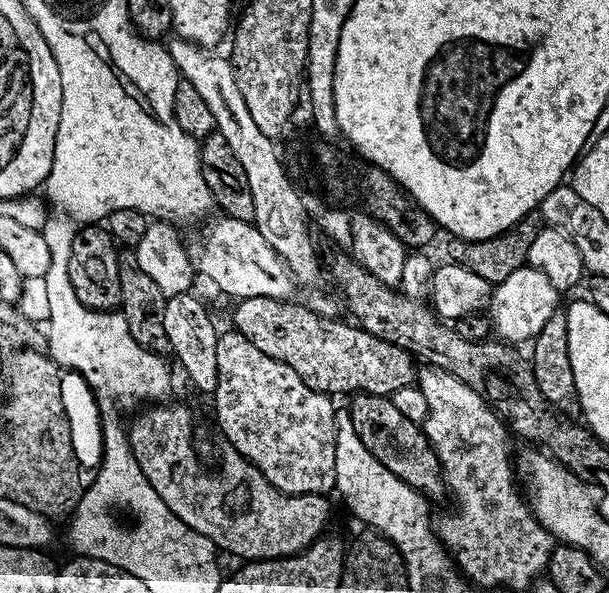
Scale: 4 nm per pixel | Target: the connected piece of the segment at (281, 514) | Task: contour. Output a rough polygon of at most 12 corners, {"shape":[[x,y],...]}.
{"shape":[[191,412],[126,429],[161,501],[240,561],[304,552],[326,495],[277,490],[236,448],[199,465]]}

